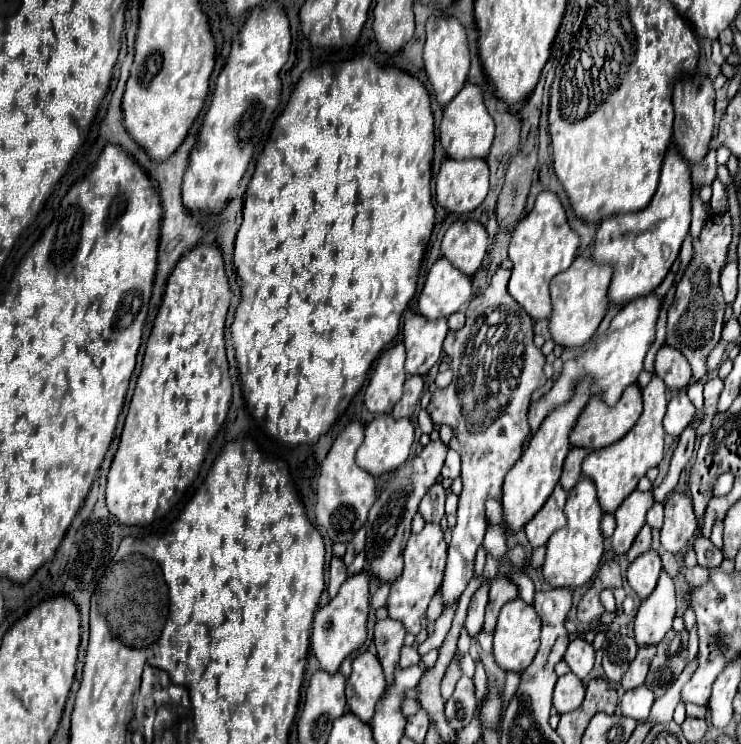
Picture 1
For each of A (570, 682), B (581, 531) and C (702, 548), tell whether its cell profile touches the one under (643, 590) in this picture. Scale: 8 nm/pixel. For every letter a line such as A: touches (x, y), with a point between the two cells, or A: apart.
A: apart
B: apart
C: apart

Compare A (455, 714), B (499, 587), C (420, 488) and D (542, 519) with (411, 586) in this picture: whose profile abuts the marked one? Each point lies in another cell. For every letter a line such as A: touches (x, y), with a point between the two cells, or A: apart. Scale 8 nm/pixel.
A: apart
B: apart
C: touches (403, 559)
D: apart

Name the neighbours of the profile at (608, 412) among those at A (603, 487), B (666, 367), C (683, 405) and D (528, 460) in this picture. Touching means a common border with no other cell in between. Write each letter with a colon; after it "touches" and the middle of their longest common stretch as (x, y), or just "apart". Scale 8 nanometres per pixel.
A: touches (629, 430)
B: apart
C: apart
D: touches (576, 421)

